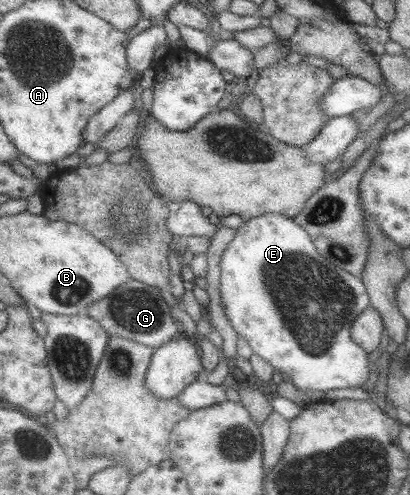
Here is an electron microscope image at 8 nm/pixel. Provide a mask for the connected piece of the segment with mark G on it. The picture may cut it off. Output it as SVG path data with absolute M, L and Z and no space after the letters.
M132 279L109 298L94 303L87 313L102 323L111 336L132 339L155 350L166 346L168 341L172 342L181 332L180 322L174 319L172 307L164 299L162 291L139 280Z

